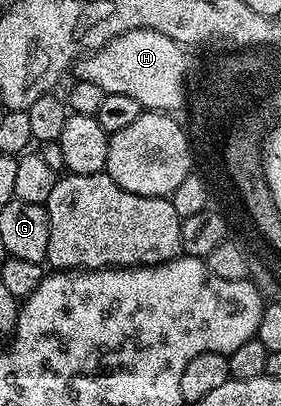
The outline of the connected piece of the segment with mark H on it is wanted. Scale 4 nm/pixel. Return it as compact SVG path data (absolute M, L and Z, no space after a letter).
M134 28L130 32L120 34L115 40L110 40L104 47L97 48L88 56L83 56L74 65L72 72L75 77L84 82L96 82L102 92L112 94L128 94L128 98L136 98L143 109L155 112L173 113L182 103L187 103L186 75L190 72L190 60L186 57L187 49L172 38L160 34L156 30Z

